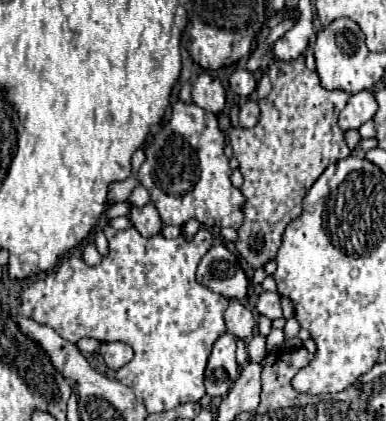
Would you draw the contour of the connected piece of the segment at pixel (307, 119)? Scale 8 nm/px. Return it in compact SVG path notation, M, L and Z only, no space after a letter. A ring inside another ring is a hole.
M299 57L295 61L273 61L269 67L269 77L271 77L271 93L259 101L261 107L261 119L257 127L253 129L231 129L229 133L229 143L233 147L233 157L239 161L239 171L245 177L245 183L241 187L241 193L247 197L245 203L245 221L239 227L239 241L235 243L237 251L241 257L251 265L251 267L263 267L269 259L277 255L277 249L283 239L285 227L295 221L303 207L303 197L309 191L309 187L317 181L317 177L331 165L337 163L339 159L345 159L351 151L345 145L343 131L337 125L337 117L347 105L351 93L343 93L341 89L323 89L317 71L309 71L305 67L305 59ZM255 237L261 237L263 247L261 251L253 249Z

